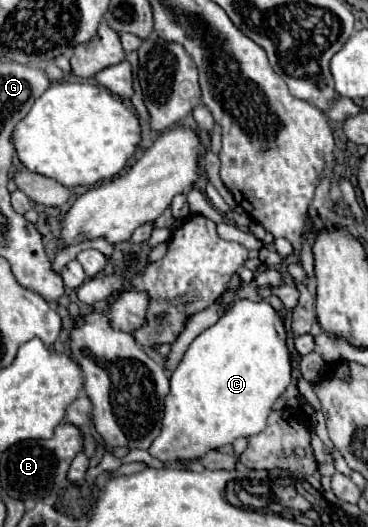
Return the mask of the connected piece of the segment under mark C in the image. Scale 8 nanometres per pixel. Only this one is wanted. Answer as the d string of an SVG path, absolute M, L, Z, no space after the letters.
M235 299L219 321L189 345L171 375L163 429L149 453L163 463L189 461L237 437L257 435L265 429L275 399L289 383L291 359L281 315L267 301Z

